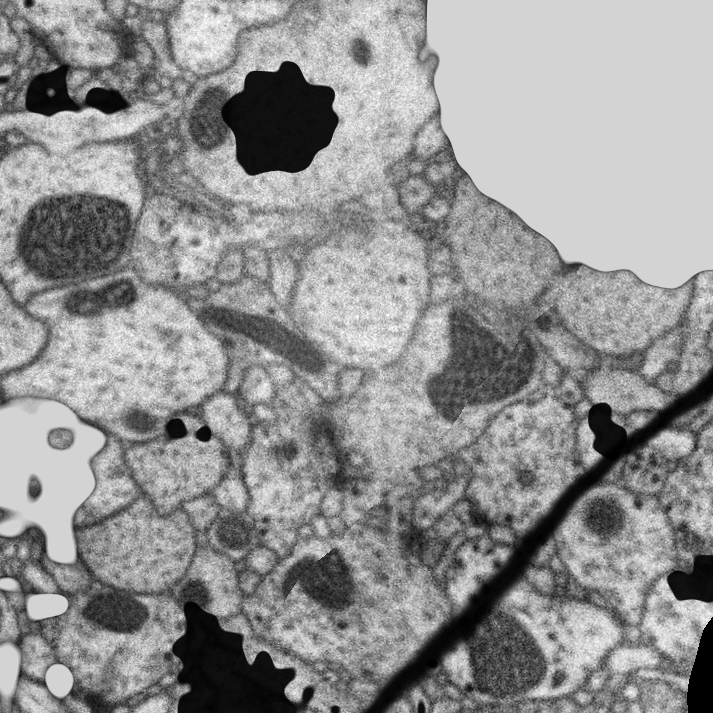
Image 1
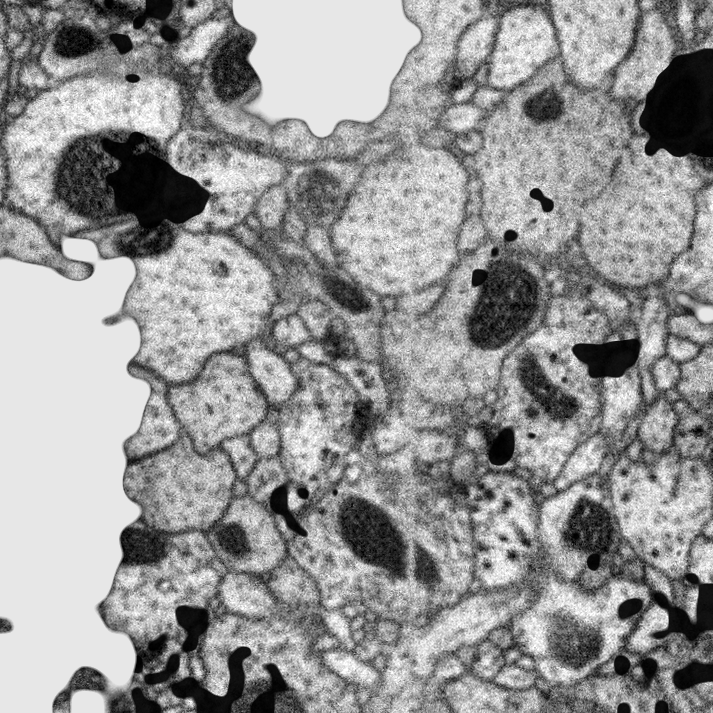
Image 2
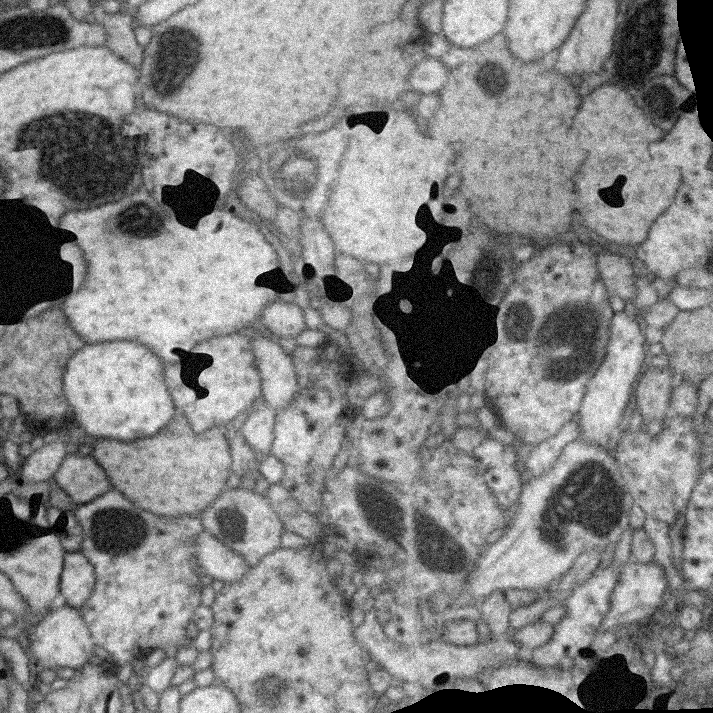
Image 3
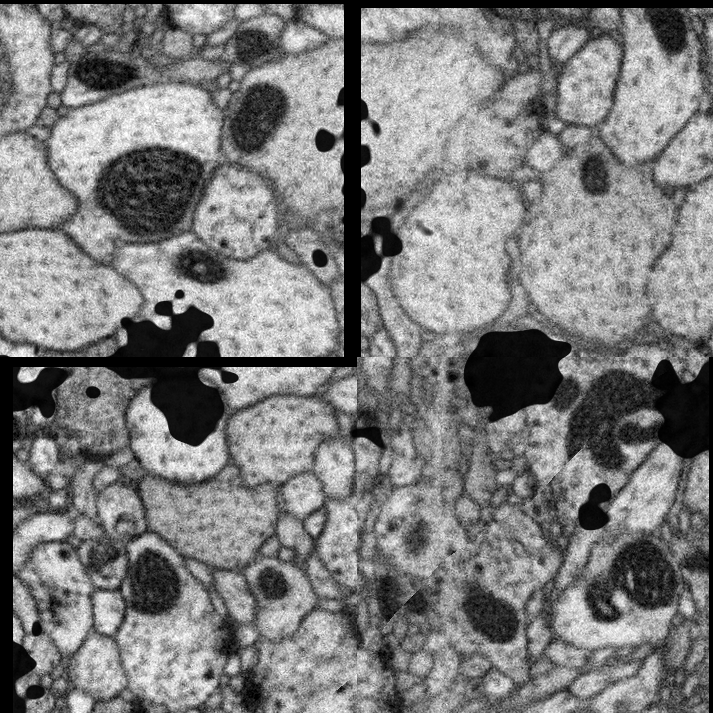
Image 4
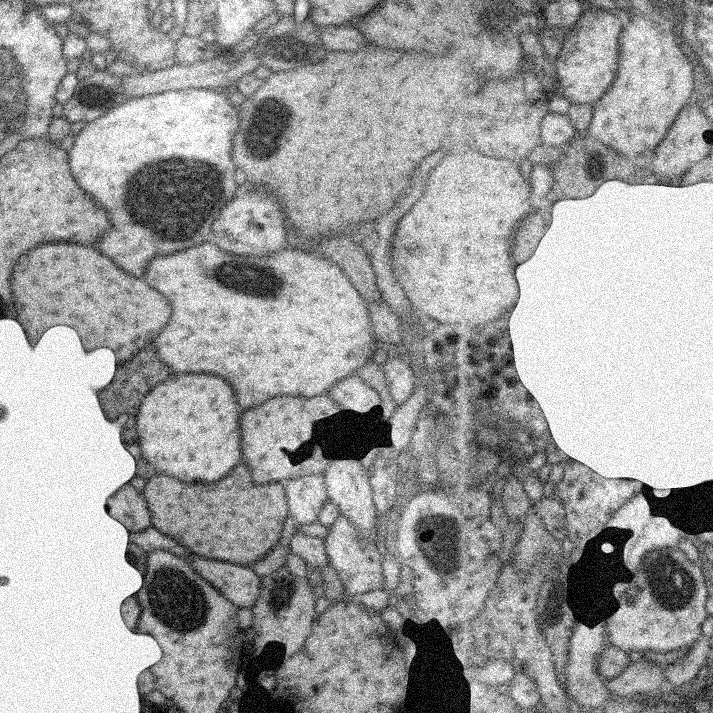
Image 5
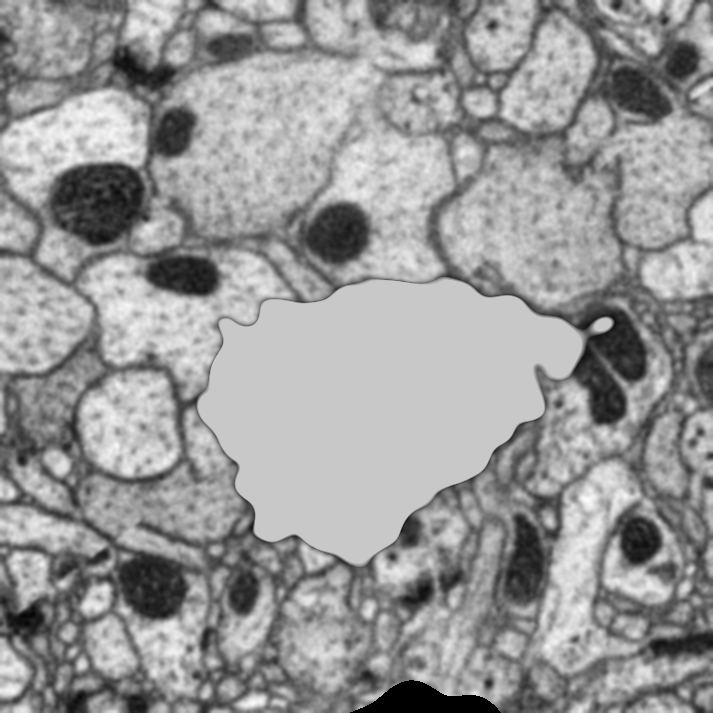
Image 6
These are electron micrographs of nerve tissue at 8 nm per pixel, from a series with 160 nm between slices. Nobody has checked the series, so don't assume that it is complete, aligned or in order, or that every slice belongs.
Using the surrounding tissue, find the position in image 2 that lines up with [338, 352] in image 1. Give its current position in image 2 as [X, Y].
[370, 281]

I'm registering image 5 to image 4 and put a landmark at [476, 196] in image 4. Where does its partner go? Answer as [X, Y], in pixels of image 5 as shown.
[476, 182]

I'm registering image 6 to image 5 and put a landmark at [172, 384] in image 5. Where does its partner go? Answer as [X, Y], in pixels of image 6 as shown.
[103, 387]

